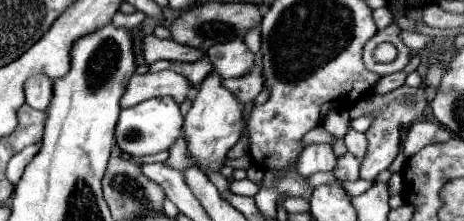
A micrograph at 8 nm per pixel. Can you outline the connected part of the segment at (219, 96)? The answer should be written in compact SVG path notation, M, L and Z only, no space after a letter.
M212 71L198 85L198 95L184 121L184 139L186 139L190 155L198 161L198 167L202 171L208 171L208 169L220 171L228 149L240 139L244 131L242 113L244 113L244 105L238 101L238 97L232 95L232 91L228 91L222 85L222 77L218 71Z

